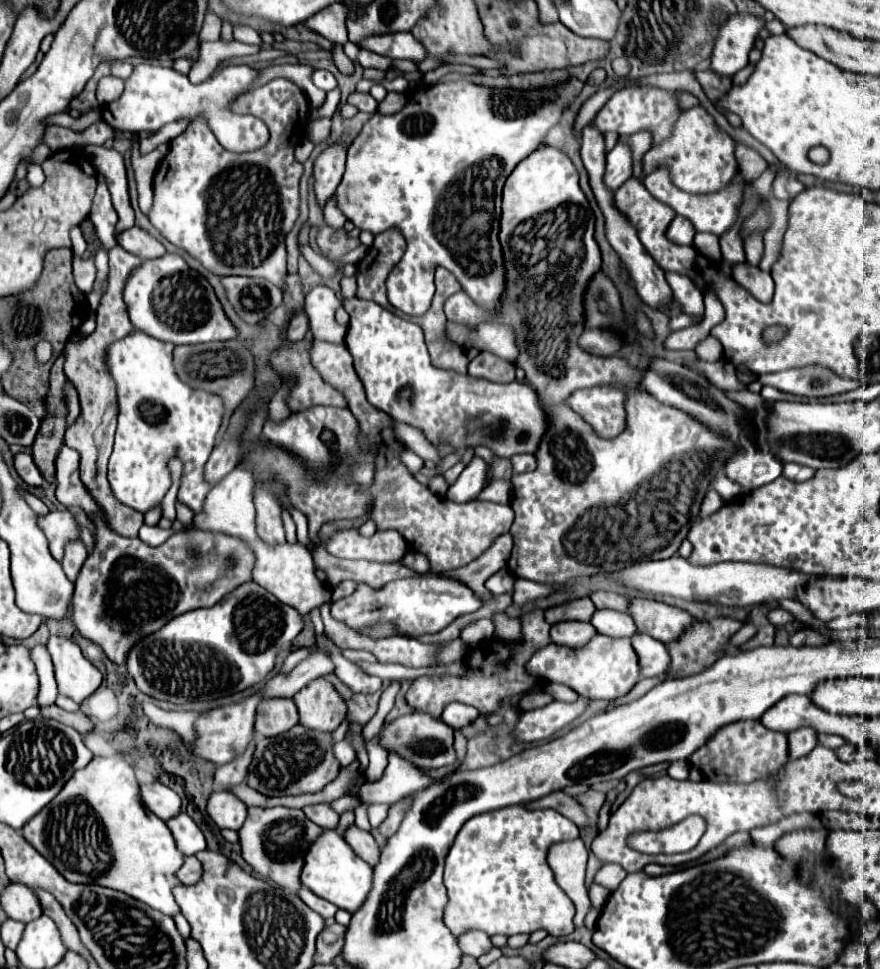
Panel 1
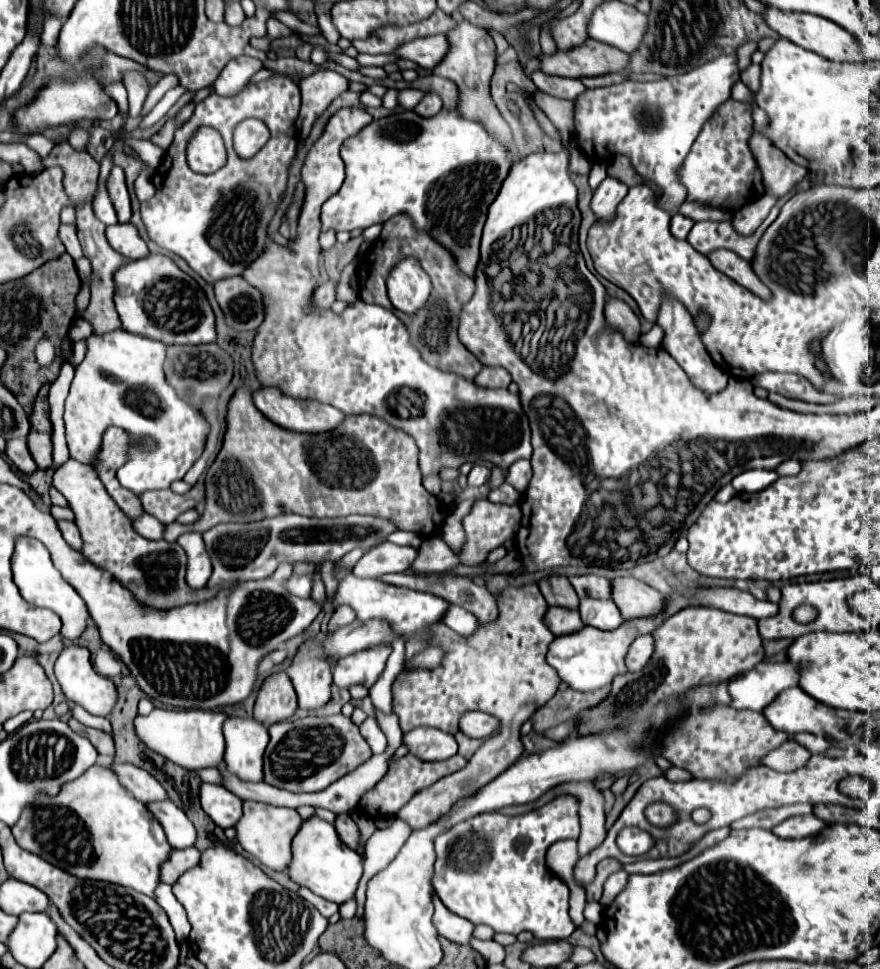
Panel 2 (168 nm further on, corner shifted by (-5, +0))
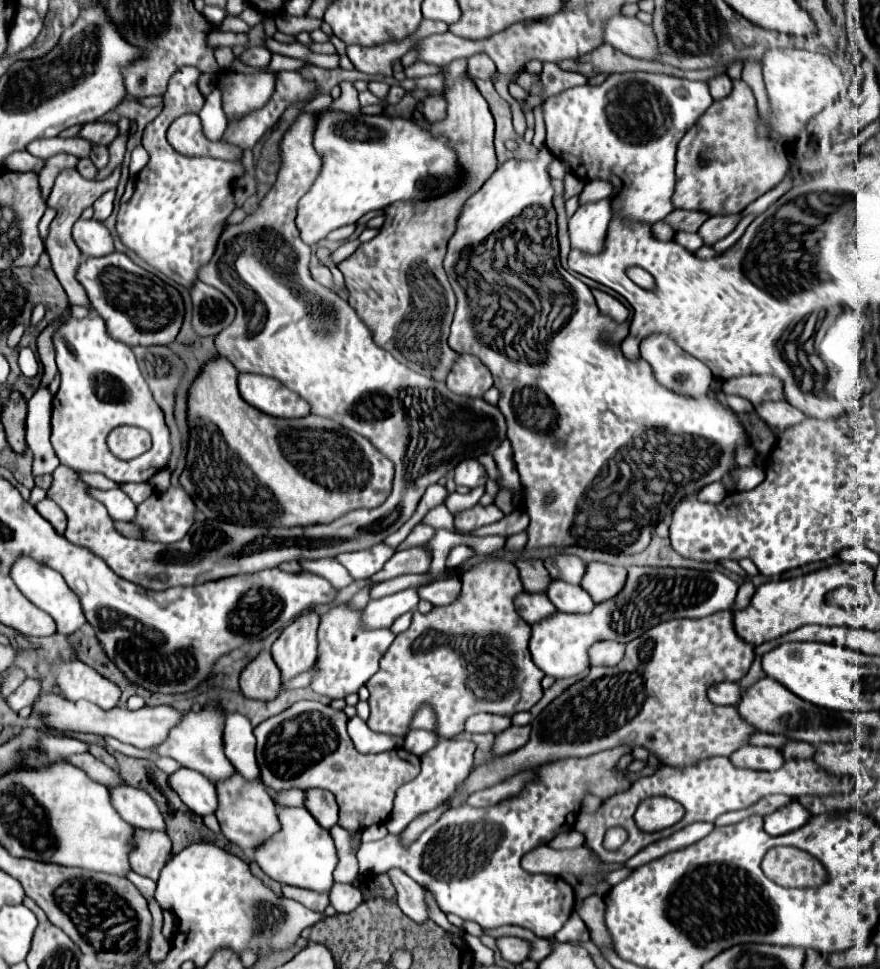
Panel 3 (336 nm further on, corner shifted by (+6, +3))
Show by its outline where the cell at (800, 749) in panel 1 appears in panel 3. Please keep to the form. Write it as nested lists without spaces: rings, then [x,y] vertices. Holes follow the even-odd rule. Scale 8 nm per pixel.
[[[743,746],[729,756],[731,764],[737,768],[751,770],[779,770],[785,764],[783,754],[777,748],[759,748],[759,746]]]

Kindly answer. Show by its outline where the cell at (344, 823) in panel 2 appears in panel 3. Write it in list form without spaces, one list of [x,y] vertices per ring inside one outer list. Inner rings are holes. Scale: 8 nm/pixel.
[[[321,788],[305,790],[305,808],[323,828],[329,830],[337,824],[337,802],[335,796],[331,796],[331,792]]]

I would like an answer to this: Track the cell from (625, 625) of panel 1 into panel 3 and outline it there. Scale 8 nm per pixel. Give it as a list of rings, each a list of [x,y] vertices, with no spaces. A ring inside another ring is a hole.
[[[551,580],[545,594],[559,612],[583,614],[583,612],[591,612],[591,608],[595,606],[591,596],[587,596],[587,592],[583,592],[581,586],[563,580]]]

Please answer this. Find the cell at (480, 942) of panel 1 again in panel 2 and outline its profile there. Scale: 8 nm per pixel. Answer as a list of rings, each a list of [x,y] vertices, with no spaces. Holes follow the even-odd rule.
[[[434,897],[434,905],[434,925],[438,927],[438,933],[458,945],[470,945],[470,939],[474,937],[474,923],[454,915],[452,911],[446,911],[438,897]]]

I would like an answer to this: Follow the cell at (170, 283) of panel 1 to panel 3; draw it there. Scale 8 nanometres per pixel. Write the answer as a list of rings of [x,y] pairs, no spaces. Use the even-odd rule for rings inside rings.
[[[111,252],[101,258],[87,258],[77,268],[79,284],[83,284],[91,310],[97,312],[107,326],[107,332],[127,346],[171,344],[183,322],[183,300],[179,292],[161,282],[151,272],[133,264],[125,254]]]

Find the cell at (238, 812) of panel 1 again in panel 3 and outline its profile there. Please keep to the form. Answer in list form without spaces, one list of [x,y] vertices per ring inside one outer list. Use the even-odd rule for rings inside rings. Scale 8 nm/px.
[[[179,768],[169,776],[167,782],[191,812],[199,816],[215,812],[217,808],[215,784],[207,780],[203,774],[189,768]]]

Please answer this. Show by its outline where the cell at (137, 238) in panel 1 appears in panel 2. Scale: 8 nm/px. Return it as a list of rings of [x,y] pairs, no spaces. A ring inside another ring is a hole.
[[[116,223],[106,227],[106,237],[108,243],[122,253],[126,259],[144,259],[146,255],[150,255],[148,245],[144,243],[144,239],[140,237],[138,229],[132,223]]]

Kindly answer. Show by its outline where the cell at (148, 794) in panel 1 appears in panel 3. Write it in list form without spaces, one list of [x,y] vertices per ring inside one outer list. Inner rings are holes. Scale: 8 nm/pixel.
[[[73,754],[73,756],[65,758],[65,760],[69,760],[69,762],[71,762],[73,766],[77,766],[77,768],[85,770],[85,774],[87,774],[91,780],[95,780],[95,782],[99,782],[99,784],[103,784],[103,786],[115,786],[115,784],[121,784],[121,782],[123,782],[115,770],[107,768],[103,762],[99,762],[99,760],[97,760],[95,756],[91,756],[91,754]]]

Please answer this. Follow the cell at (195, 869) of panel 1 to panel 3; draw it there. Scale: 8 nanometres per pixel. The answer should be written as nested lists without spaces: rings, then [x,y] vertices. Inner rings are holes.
[[[143,828],[133,830],[129,864],[137,874],[157,880],[161,868],[169,860],[171,860],[171,840],[163,830],[143,830]]]

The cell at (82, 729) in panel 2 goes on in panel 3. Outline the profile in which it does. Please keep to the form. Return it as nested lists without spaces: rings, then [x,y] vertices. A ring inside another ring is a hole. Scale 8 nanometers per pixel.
[[[91,744],[89,746],[89,752],[95,756],[95,758],[99,758],[103,764],[107,764],[109,768],[113,768],[115,772],[119,772],[119,766],[117,766],[117,760],[103,748],[103,746],[97,746],[97,744]]]

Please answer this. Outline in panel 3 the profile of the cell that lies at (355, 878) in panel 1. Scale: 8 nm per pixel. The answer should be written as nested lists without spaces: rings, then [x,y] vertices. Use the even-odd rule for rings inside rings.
[[[279,808],[277,812],[279,822],[281,822],[281,830],[271,836],[269,840],[265,840],[263,844],[259,844],[255,848],[255,862],[259,864],[259,868],[273,880],[281,882],[281,884],[289,884],[289,886],[299,886],[299,888],[307,888],[307,890],[321,890],[321,892],[329,892],[333,886],[333,870],[337,866],[337,854],[335,854],[335,844],[331,840],[329,830],[321,828],[319,822],[307,812],[307,808]]]

